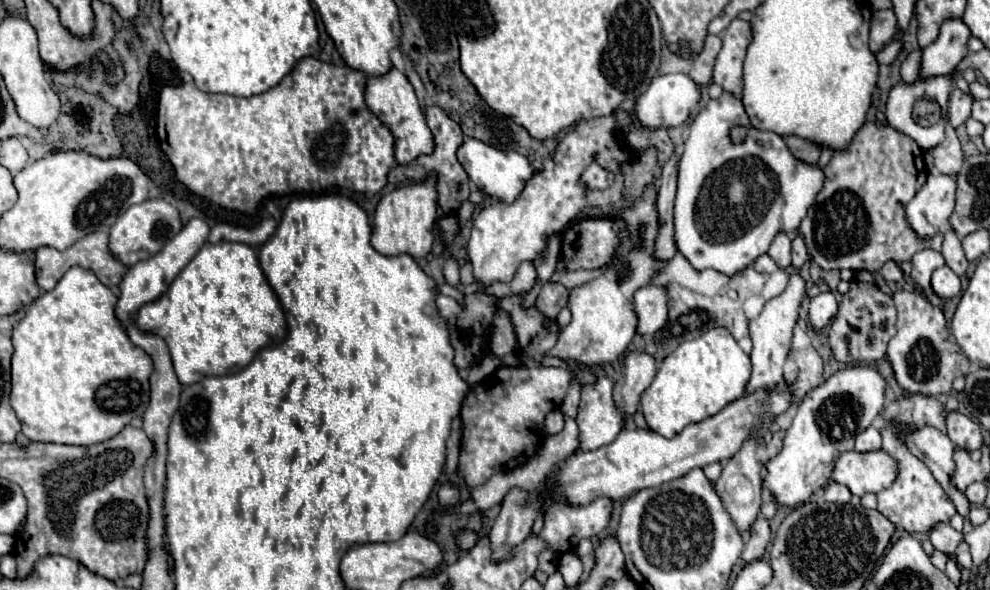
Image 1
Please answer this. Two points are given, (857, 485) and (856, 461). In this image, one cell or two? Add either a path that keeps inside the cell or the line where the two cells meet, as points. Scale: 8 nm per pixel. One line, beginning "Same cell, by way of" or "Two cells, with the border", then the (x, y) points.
Same cell, by way of (851, 473)

